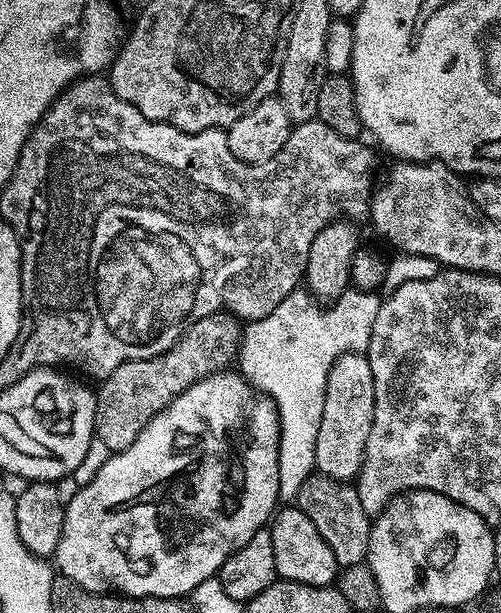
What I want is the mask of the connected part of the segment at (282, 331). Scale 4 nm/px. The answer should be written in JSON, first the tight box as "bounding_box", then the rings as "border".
{"bounding_box":[237,289,380,500],"border":[[[297,289],[289,293],[289,297],[285,297],[285,301],[277,305],[277,309],[273,309],[273,313],[250,320],[244,326],[237,371],[259,394],[267,396],[275,403],[279,419],[280,500],[294,500],[301,485],[305,485],[305,481],[315,471],[317,429],[321,429],[321,413],[325,409],[327,374],[333,361],[337,361],[337,357],[347,351],[366,352],[380,302],[380,296],[374,290],[348,289],[330,304],[332,307],[325,307],[329,305],[321,305],[320,300],[310,290]]]}

